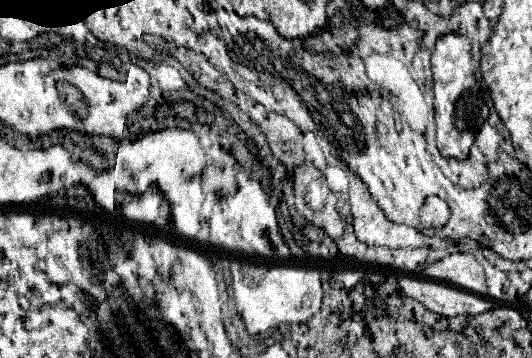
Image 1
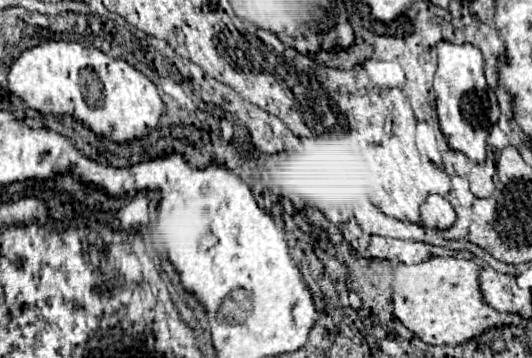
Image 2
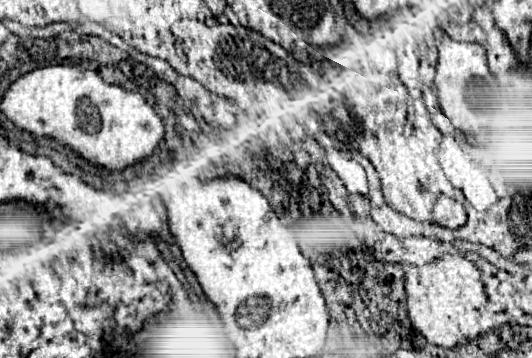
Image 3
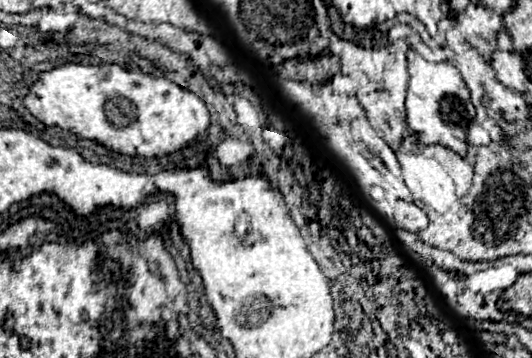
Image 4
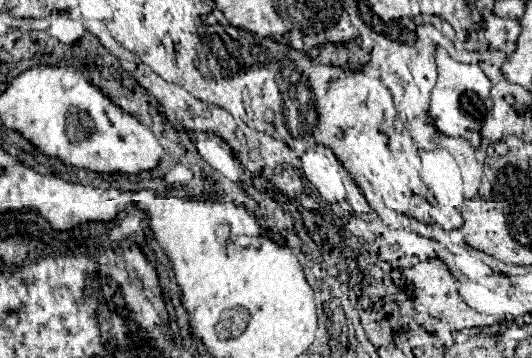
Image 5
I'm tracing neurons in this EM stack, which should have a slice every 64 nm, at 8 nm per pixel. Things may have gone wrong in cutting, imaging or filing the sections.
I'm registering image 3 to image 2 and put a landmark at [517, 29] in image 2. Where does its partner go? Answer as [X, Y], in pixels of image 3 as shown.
[513, 21]

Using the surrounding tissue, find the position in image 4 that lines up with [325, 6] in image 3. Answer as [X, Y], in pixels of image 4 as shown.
[311, 15]

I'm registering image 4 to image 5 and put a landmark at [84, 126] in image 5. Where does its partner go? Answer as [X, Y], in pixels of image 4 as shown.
[130, 118]

